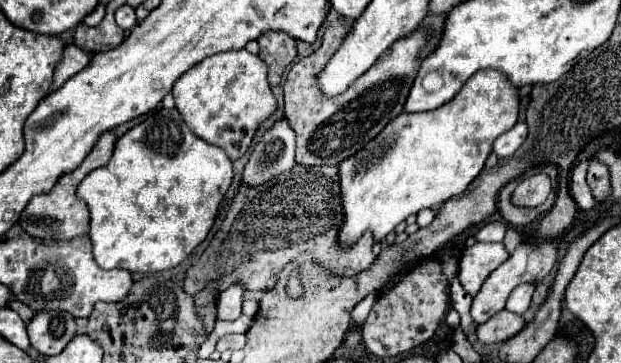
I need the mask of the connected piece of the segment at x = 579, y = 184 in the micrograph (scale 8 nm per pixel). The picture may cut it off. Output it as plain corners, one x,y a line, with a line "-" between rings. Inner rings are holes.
583,160
576,164
571,172
571,196
583,210
591,210
595,206
595,198
587,186
587,168
589,168
589,162

